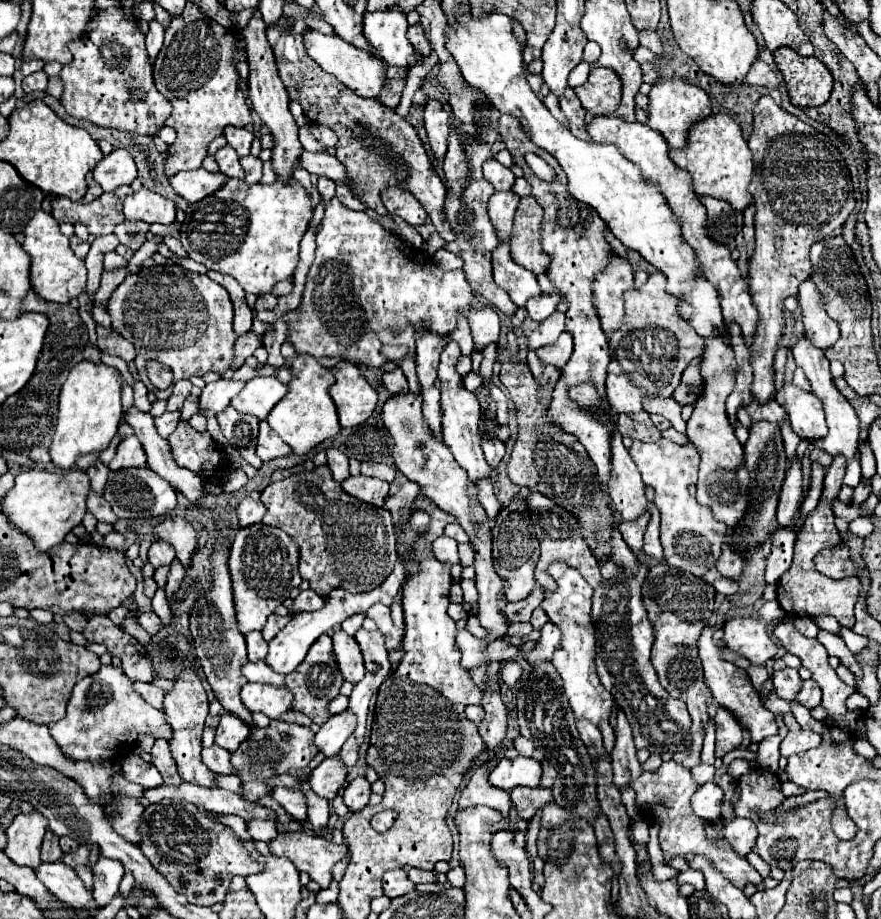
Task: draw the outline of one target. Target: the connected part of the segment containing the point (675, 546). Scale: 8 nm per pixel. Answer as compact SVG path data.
M659 439L657 443L633 443L633 461L641 471L643 483L653 485L655 489L657 509L661 515L663 557L669 565L679 567L687 573L695 573L697 577L705 575L711 567L715 567L727 533L727 527L713 517L711 509L699 505L689 493L689 485L697 481L699 459L701 457L693 443L677 445L669 439Z

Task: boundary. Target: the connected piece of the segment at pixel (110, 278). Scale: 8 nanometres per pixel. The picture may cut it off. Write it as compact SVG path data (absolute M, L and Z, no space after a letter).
M117 269L117 271L111 271L111 273L103 273L101 275L101 285L99 285L99 289L97 289L97 293L93 293L93 305L95 303L101 303L103 307L107 305L107 301L109 301L109 297L111 297L111 293L117 289L117 285L121 285L123 283L123 279L127 277L127 269Z

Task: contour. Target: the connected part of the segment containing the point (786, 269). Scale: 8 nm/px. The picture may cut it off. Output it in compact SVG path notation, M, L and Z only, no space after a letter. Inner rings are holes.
M763 95L753 111L753 133L749 137L749 149L753 153L753 181L749 185L749 193L753 195L753 203L757 207L755 213L755 253L749 263L749 287L753 303L759 311L759 325L751 345L751 367L753 367L753 397L761 403L773 397L773 355L777 351L777 341L783 333L783 299L789 295L797 295L801 281L809 279L813 267L809 263L809 249L813 243L823 241L827 235L833 235L841 229L845 219L855 207L853 183L849 179L849 171L845 167L843 155L837 147L829 145L827 137L813 129L811 125L799 121L797 117L789 115L781 109L771 95ZM775 235L781 235L781 253L775 249Z

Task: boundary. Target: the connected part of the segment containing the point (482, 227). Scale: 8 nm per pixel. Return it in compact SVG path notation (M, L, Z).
M453 123L443 171L445 171L447 191L449 191L447 203L445 203L445 213L451 223L453 233L457 235L457 241L447 243L447 249L465 261L463 271L465 271L465 277L467 277L471 289L479 297L485 297L489 303L493 303L499 311L503 311L511 319L517 313L517 307L513 305L513 301L509 301L509 295L503 289L497 289L497 283L493 281L493 275L491 275L491 251L493 251L493 247L497 247L499 241L497 241L497 231L495 231L495 227L489 219L489 213L487 213L487 201L495 193L495 189L493 189L493 185L489 185L489 181L485 181L485 177L481 173L483 161L487 161L491 157L493 157L493 153L491 153L489 145L481 145L473 139L461 141L455 133L455 123Z

